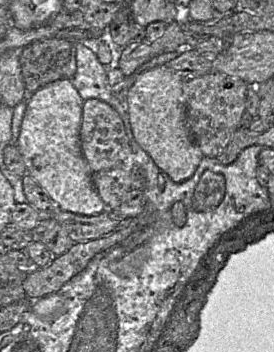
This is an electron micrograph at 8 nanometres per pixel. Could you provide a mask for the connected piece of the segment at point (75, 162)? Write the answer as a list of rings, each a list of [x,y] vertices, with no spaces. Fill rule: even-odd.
[[[65,77],[28,95],[17,146],[26,165],[27,175],[45,190],[56,207],[92,216],[105,211],[106,206],[93,184],[91,170],[81,150],[83,103],[72,79]]]

